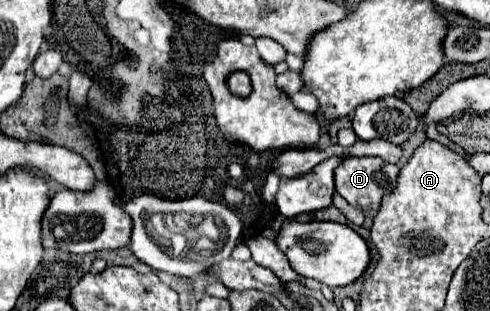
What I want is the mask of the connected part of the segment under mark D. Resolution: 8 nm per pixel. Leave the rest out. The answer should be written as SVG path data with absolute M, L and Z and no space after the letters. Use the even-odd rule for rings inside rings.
M365 156L365 158L347 158L343 164L335 168L335 190L341 194L351 206L367 212L367 210L379 210L381 198L395 190L399 176L399 166L389 164L383 158L377 156Z

